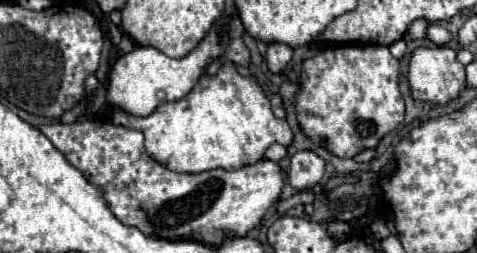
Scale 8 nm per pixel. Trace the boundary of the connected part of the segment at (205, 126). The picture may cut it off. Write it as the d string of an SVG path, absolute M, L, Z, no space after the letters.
M225 61L215 77L203 75L199 83L179 101L159 105L151 115L147 117L133 117L125 113L123 109L113 109L113 123L123 125L129 129L137 129L145 135L145 149L149 157L153 157L157 163L165 165L167 169L173 169L177 173L203 173L211 169L239 169L241 165L257 163L269 145L281 143L291 145L293 143L293 131L289 129L285 119L277 119L271 111L271 103L259 81L249 75L243 77L235 71L233 63Z

